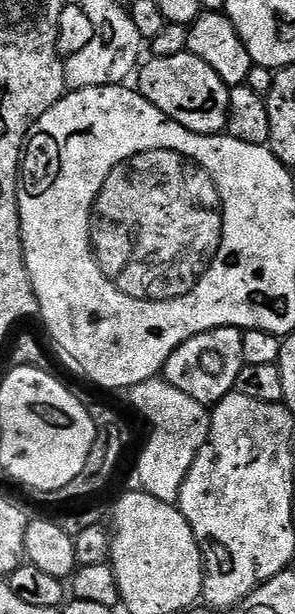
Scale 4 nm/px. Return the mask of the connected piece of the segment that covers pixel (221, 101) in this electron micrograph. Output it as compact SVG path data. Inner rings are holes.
M186 51L172 56L157 56L148 61L147 65L144 63L138 69L137 90L146 100L153 102L161 114L173 118L173 122L197 134L217 136L226 129L231 89L221 82L221 78L217 78L210 66L201 62L201 58Z

